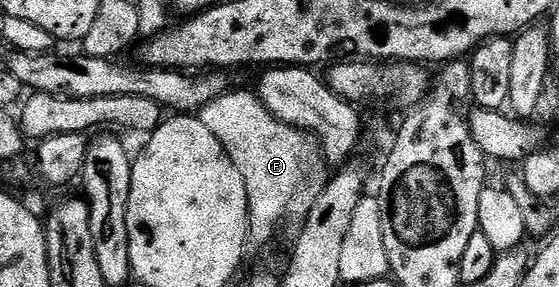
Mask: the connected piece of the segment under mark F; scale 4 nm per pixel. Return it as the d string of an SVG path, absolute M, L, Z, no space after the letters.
M236 88L230 89L223 96L219 96L215 100L211 100L211 104L207 104L199 111L199 120L203 124L207 124L208 130L211 132L213 138L219 140L219 144L227 152L230 162L235 164L235 168L239 172L239 176L243 176L243 184L245 185L245 201L247 203L247 234L250 239L253 238L257 242L269 242L273 238L273 233L284 224L288 218L297 218L296 220L304 219L305 215L309 213L309 209L313 206L313 201L321 195L321 189L325 187L327 181L326 163L323 161L322 151L319 149L318 143L315 141L314 135L303 131L296 130L293 126L283 124L275 116L271 116L271 112L267 112L267 108L257 98L256 93L250 92L249 94L245 90L236 90Z

